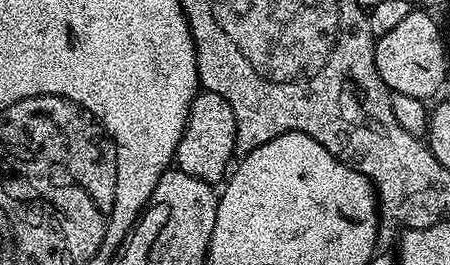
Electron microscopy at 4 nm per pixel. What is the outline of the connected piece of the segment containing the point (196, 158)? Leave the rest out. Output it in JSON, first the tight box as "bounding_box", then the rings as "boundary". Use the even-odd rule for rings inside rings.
{"bounding_box":[173,89,236,182],"boundary":[[[202,89],[192,99],[186,126],[174,152],[173,164],[180,171],[201,181],[221,182],[227,176],[236,157],[235,139],[236,115],[232,115],[232,107],[228,107],[228,99],[224,99],[224,95],[216,95],[216,91]]]}

